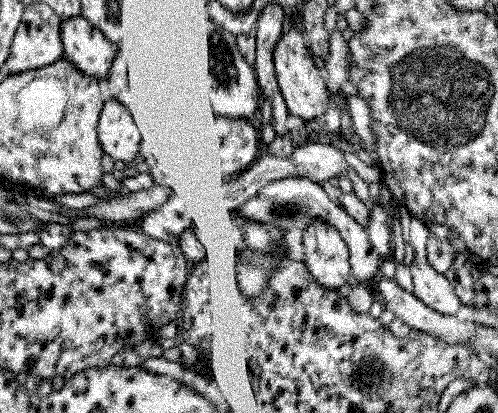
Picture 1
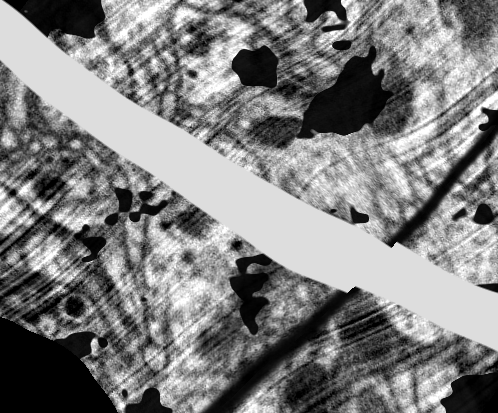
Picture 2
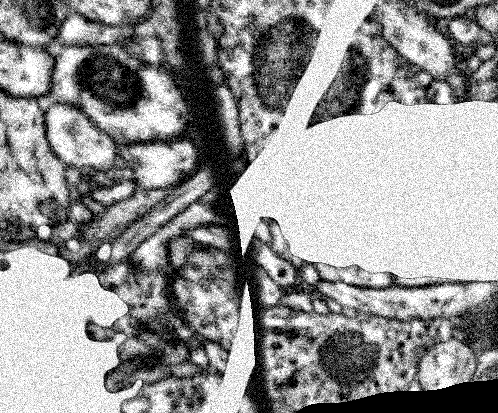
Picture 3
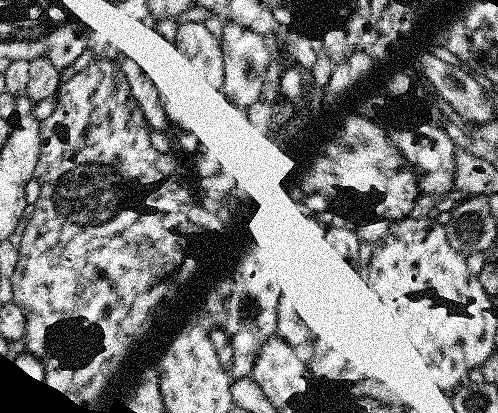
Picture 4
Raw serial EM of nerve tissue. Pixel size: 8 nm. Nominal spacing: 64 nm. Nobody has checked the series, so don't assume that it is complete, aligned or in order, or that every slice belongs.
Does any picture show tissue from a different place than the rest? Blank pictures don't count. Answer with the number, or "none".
2

